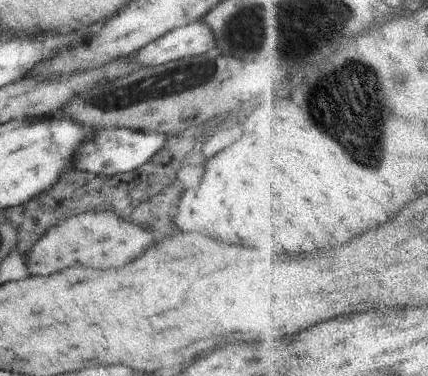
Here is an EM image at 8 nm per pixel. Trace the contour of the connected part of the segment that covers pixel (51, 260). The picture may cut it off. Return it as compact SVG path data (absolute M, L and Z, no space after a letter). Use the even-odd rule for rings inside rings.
M111 208L106 211L92 211L87 214L74 215L53 226L29 252L29 270L31 274L53 274L65 270L67 266L87 266L87 268L117 268L139 256L153 236L119 218Z

